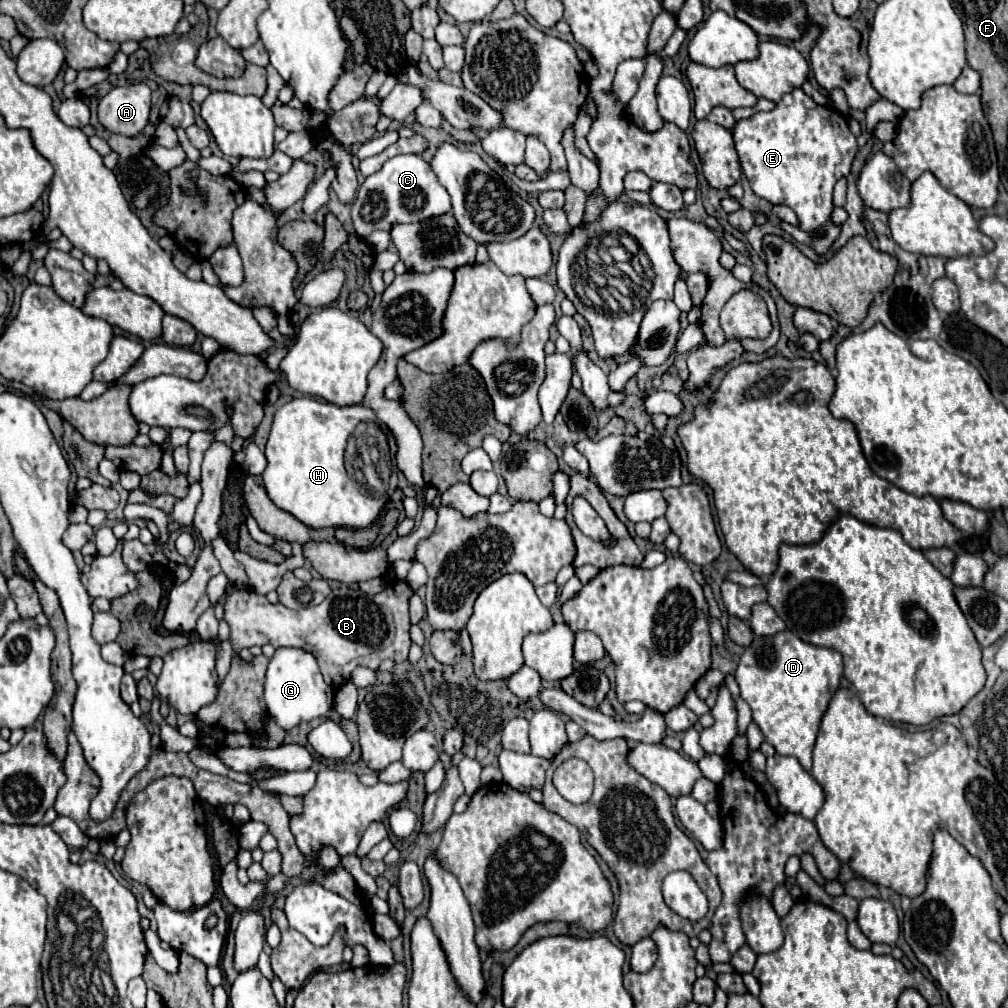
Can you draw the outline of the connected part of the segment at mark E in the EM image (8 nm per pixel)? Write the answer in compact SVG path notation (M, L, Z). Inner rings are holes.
M795 88L793 92L785 94L783 100L777 104L775 110L771 112L755 112L751 118L735 122L733 128L733 140L735 140L735 150L739 154L741 170L747 176L751 190L759 196L765 198L771 204L785 204L789 206L799 222L801 230L813 232L819 226L827 226L827 236L815 238L813 248L817 254L825 254L833 240L839 236L839 226L829 224L829 216L833 212L833 186L839 178L847 176L853 164L853 158L857 154L857 138L851 134L847 126L847 118L833 110L831 106L821 106L815 104L801 88Z

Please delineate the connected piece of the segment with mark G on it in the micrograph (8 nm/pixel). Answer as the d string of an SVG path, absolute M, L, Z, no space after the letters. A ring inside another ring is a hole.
M279 648L269 662L267 680L265 680L265 704L267 714L281 726L285 732L299 726L301 722L309 722L327 714L333 706L335 690L333 686L323 682L319 666L309 652L295 648Z

